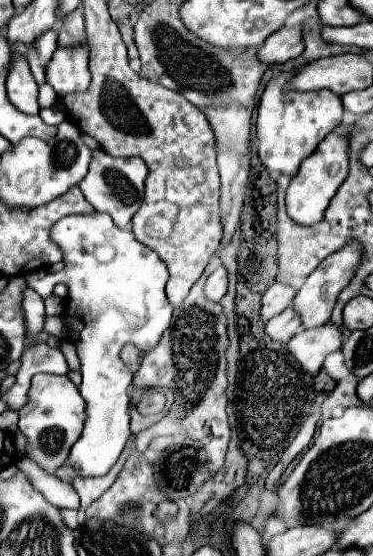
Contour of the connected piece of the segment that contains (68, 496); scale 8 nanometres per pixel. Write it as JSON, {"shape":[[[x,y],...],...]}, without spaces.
{"shape":[[[26,457],[18,461],[18,467],[28,473],[28,477],[32,479],[32,485],[46,497],[48,503],[52,503],[58,509],[74,509],[74,511],[80,509],[78,493],[70,483],[62,483],[58,477],[46,475],[42,469],[36,467],[36,463],[30,463],[30,459]]]}

